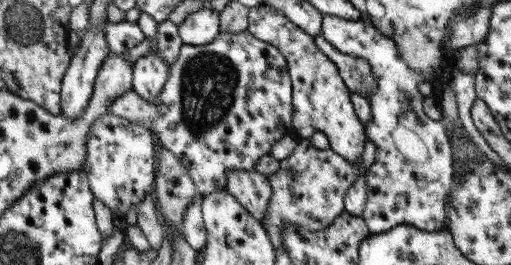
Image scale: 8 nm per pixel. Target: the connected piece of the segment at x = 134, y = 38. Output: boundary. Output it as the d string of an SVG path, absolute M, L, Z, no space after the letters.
M126 20L107 21L100 31L104 33L104 41L111 54L126 53L129 49L140 46L144 41L144 35L140 32L139 27Z

